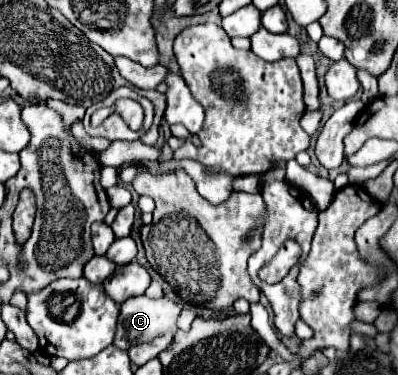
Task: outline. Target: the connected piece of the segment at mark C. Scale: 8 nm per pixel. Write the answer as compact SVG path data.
M134 296L128 298L120 308L120 322L114 346L128 350L134 344L152 342L154 338L176 332L176 322L182 308L168 296L148 298Z

